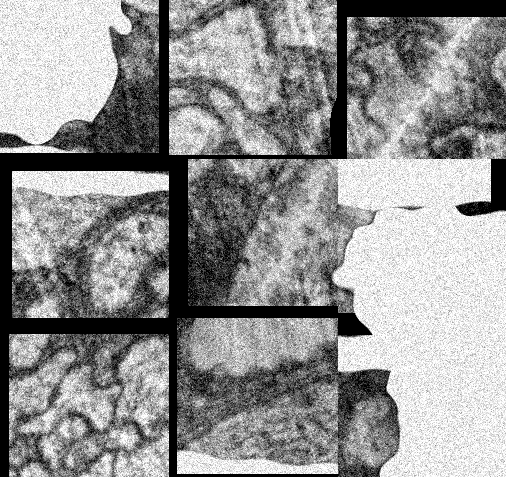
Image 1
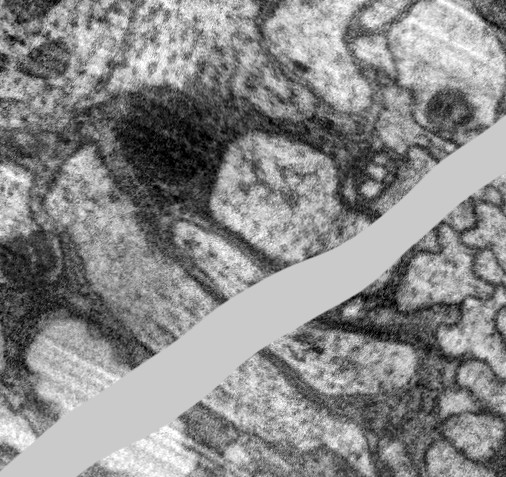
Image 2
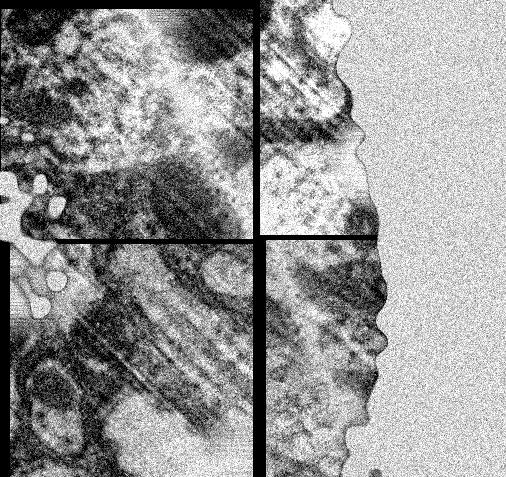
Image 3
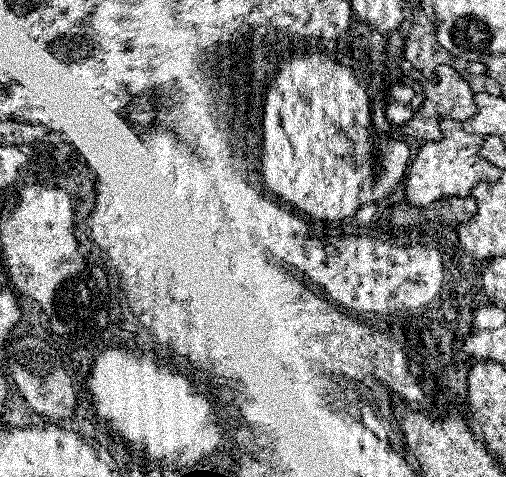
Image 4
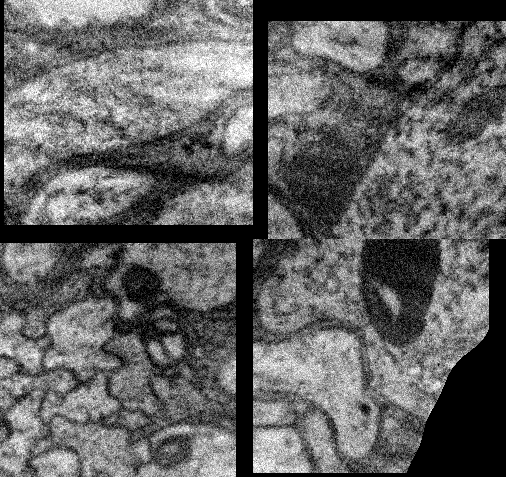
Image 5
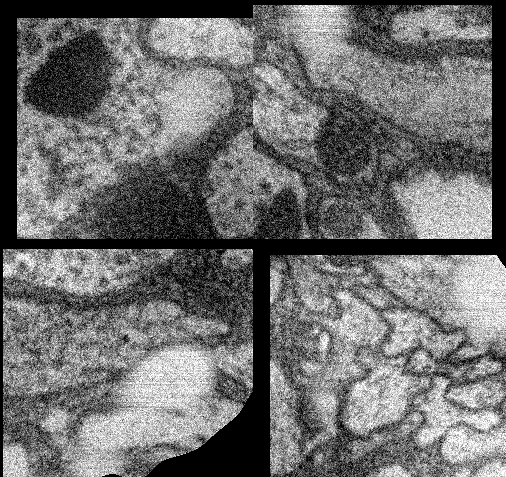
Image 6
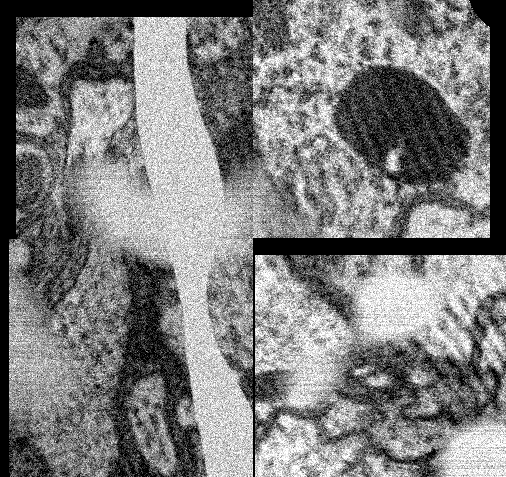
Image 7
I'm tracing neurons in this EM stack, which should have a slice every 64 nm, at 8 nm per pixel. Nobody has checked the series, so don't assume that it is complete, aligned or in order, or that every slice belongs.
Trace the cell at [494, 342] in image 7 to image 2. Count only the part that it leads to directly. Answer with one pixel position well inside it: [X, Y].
[370, 50]

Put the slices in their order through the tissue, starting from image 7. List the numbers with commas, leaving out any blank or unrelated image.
7, 1, 5, 3, 6, 4, 2

